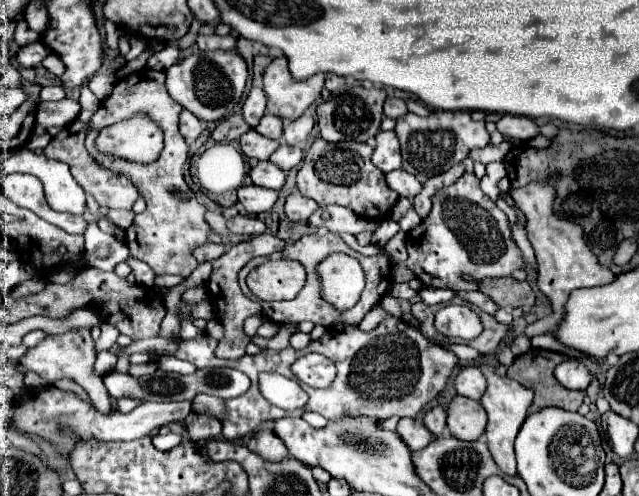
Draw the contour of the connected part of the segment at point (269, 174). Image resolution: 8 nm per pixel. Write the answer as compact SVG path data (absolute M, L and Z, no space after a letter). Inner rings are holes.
M256 162L254 168L250 170L250 178L256 186L266 186L266 184L274 184L274 186L266 186L266 188L272 188L276 192L280 192L280 188L284 186L286 182L286 174L274 166L272 162Z

